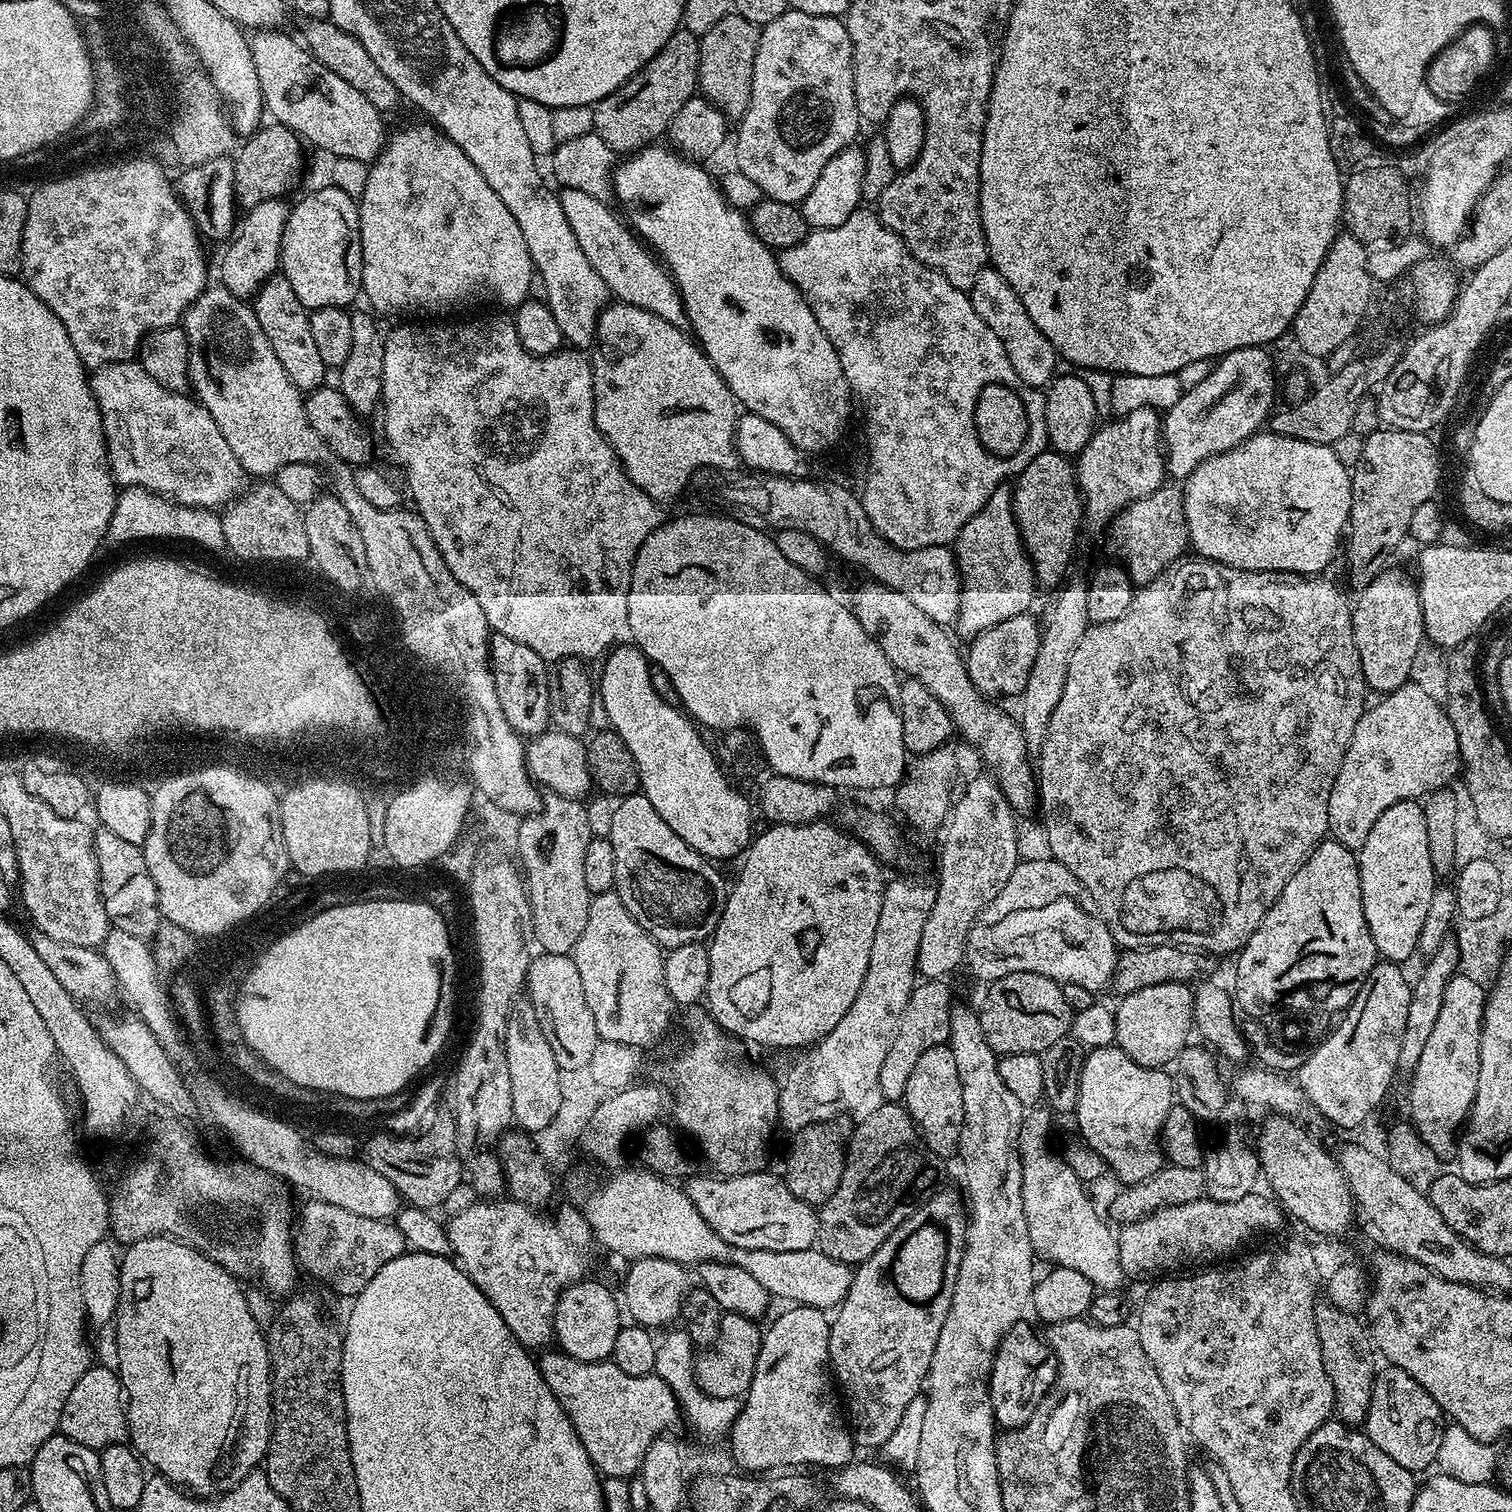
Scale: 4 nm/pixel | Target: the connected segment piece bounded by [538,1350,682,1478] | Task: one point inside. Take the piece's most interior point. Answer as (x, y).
(616, 1415)

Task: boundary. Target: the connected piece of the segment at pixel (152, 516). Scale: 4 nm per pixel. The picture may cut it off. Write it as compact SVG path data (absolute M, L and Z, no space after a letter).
M125 488L117 495L107 539L116 544L128 544L131 540L189 540L204 548L225 547L222 522L213 509L176 504L145 488Z

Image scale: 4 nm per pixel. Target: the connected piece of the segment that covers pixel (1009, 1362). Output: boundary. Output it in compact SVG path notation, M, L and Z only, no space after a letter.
M1021 1322L1009 1330L996 1351L992 1363L992 1373L988 1375L988 1389L990 1402L996 1415L997 1425L1001 1429L1022 1426L1034 1414L1037 1406L1044 1401L1044 1397L1052 1391L1056 1383L1058 1361L1047 1339L1040 1336L1028 1325Z

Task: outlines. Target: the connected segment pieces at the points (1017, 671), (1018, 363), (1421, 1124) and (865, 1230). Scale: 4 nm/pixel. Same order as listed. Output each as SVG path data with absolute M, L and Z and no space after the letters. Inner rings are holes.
M1026 611L1018 614L1018 618L1006 618L1006 622L998 622L998 626L990 626L990 630L971 637L969 644L972 645L969 646L968 652L966 648L964 665L970 676L970 682L974 682L974 686L983 696L989 698L1012 696L1012 698L1016 698L1023 692L1026 680L1030 678L1030 670L1034 666L1034 658L1038 658L1038 648L1042 633L1041 621L1036 621L1032 615L1031 611Z
M991 266L984 268L982 274L978 274L970 295L974 310L978 310L978 318L982 318L982 322L986 322L986 326L990 326L994 334L998 334L998 342L1002 342L1006 350L1006 358L1010 358L1010 366L1014 366L1014 374L1018 374L1018 378L1022 378L1022 382L1026 382L1030 387L1043 389L1057 375L1058 357L1054 346L1046 338L1046 334L1042 334L1042 330L1038 330L1034 322L1030 322L1030 314L1026 314L1026 306L1022 306L1018 294L1010 290L1006 278L1002 278L1002 274L998 274Z
M1457 974L1450 978L1446 986L1446 994L1442 994L1442 1010L1438 1013L1434 1031L1422 1049L1422 1058L1418 1058L1418 1066L1410 1074L1412 1085L1408 1088L1408 1108L1412 1111L1410 1123L1416 1132L1434 1150L1441 1161L1448 1162L1455 1157L1458 1137L1465 1127L1468 1113L1472 1110L1474 1094L1478 1090L1478 1070L1480 1069L1480 1039L1484 1025L1484 1006L1486 1003L1485 985L1474 982L1474 978L1466 978Z
M880 1102L853 1130L852 1140L850 1136L846 1144L842 1182L827 1202L819 1205L816 1238L820 1251L843 1264L859 1266L937 1191L940 1164L941 1157L924 1145L903 1103Z

